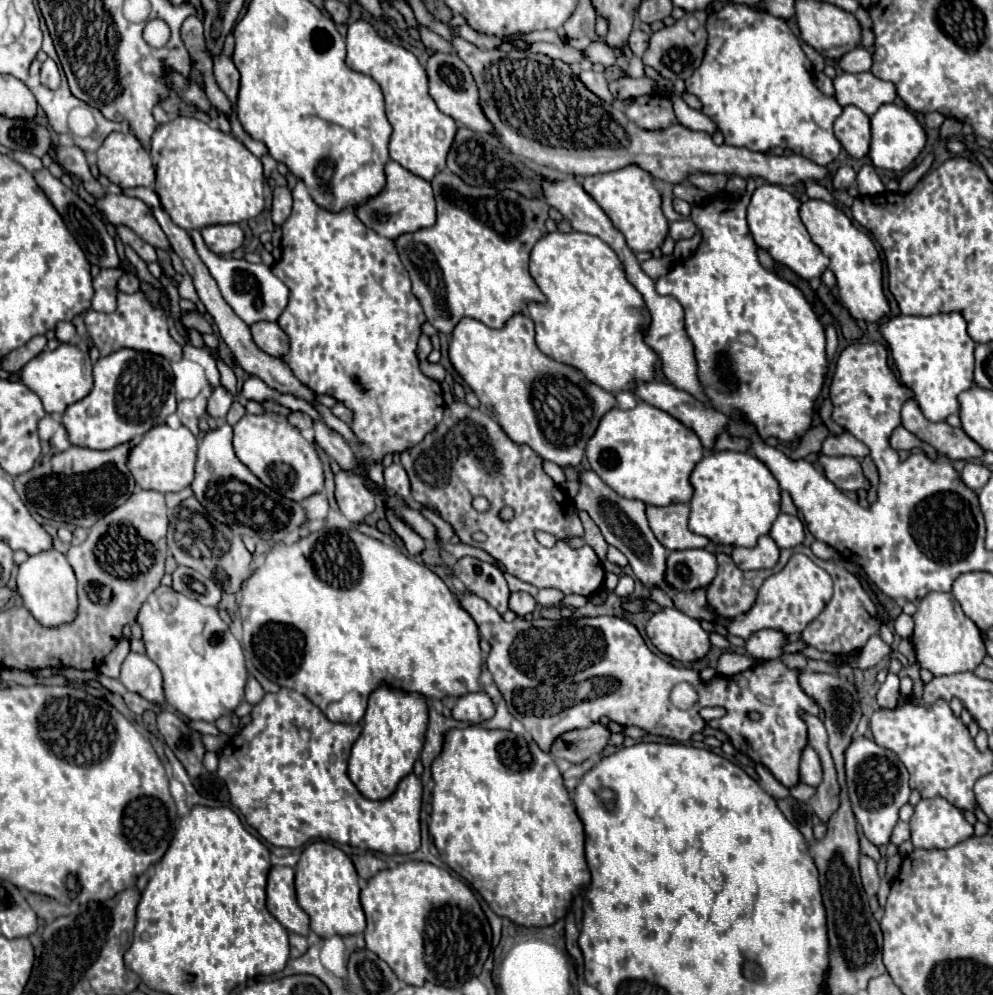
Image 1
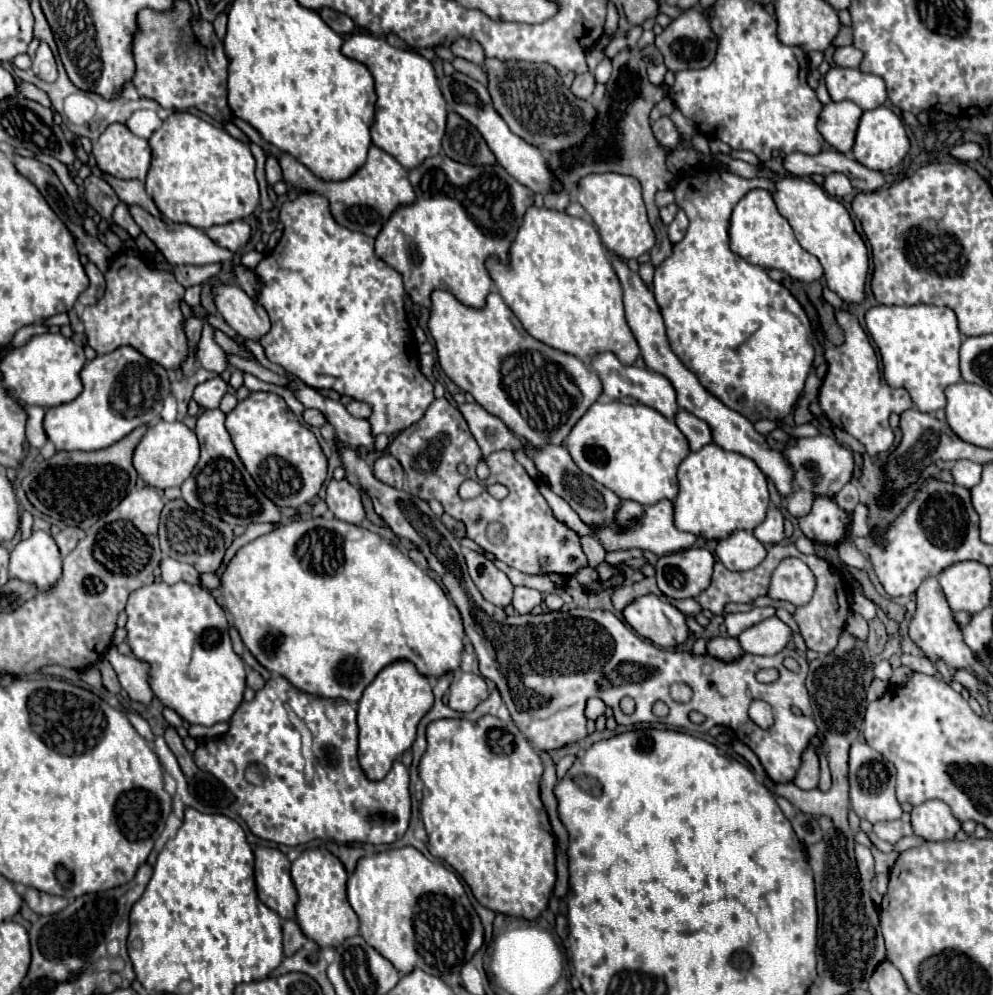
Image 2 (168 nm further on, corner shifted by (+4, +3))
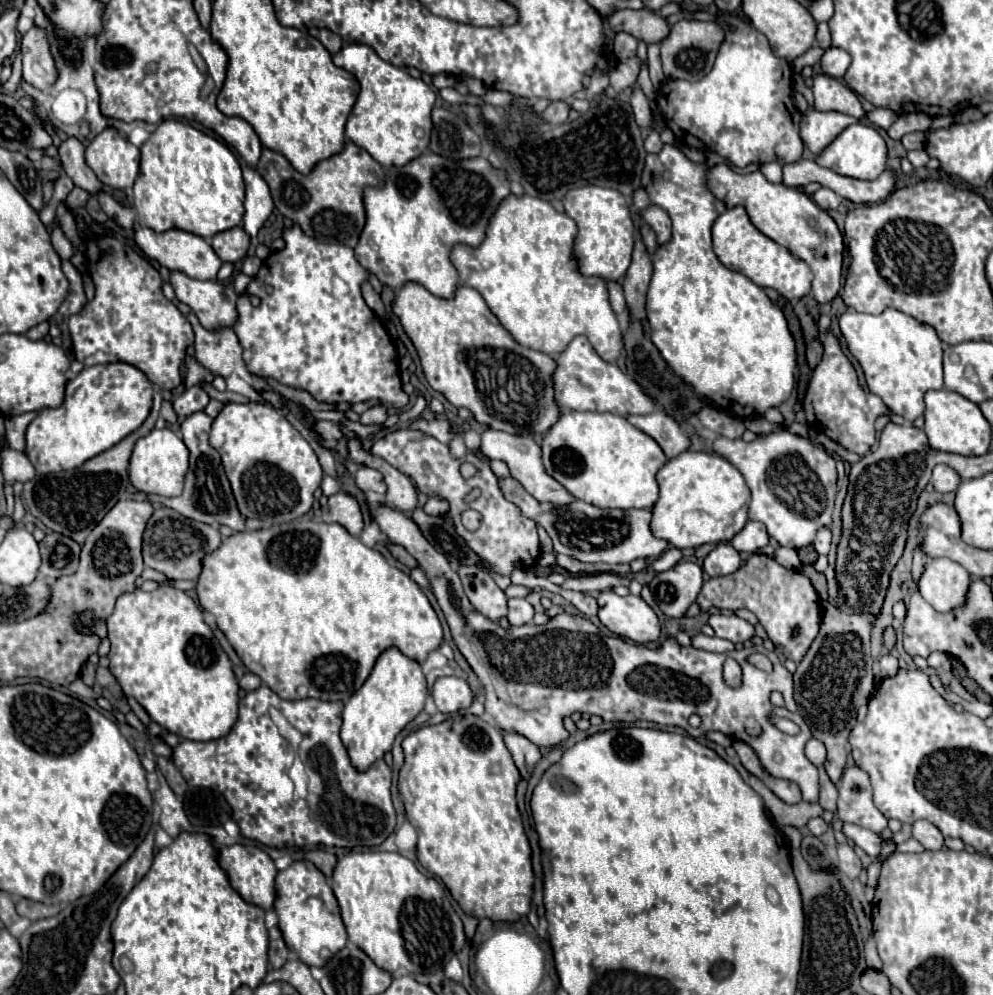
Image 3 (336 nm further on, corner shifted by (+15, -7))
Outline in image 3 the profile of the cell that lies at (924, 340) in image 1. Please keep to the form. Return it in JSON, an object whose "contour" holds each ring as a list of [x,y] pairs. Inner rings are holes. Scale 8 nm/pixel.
{"contour":[[[891,307],[879,315],[847,309],[839,317],[839,329],[863,369],[869,391],[879,395],[891,413],[907,421],[923,415],[923,395],[929,389],[943,389],[943,343],[935,329]]]}

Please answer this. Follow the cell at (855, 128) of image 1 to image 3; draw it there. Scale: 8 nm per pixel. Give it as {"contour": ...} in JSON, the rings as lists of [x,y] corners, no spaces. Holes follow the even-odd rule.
{"contour":[[[807,111],[801,117],[801,139],[813,155],[821,153],[845,127],[857,123],[851,115],[837,111]]]}

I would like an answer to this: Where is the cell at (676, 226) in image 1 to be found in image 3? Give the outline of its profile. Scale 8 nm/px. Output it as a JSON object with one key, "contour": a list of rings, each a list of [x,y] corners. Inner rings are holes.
{"contour":[[[649,205],[649,207],[647,207],[645,211],[641,211],[639,215],[641,215],[641,219],[643,219],[647,225],[653,227],[659,245],[663,245],[663,243],[667,243],[667,241],[671,239],[671,219],[669,219],[669,215],[667,215],[661,207]]]}

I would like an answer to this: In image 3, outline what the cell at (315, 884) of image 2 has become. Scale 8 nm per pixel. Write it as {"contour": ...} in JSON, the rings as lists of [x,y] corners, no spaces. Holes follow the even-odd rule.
{"contour":[[[293,861],[287,869],[279,871],[275,891],[275,913],[279,917],[279,929],[283,933],[283,939],[305,965],[323,967],[327,959],[321,957],[321,949],[329,949],[329,955],[335,955],[337,951],[341,951],[341,947],[347,945],[347,933],[341,921],[337,899],[325,875],[311,861]]]}

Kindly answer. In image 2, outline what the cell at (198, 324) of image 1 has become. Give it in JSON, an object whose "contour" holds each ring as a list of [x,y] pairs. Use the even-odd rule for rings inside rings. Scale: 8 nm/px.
{"contour":[[[216,329],[216,343],[226,351],[226,353],[236,353],[236,355],[240,355],[240,357],[246,357],[246,359],[254,359],[252,357],[252,353],[248,353],[246,349],[242,349],[240,345],[236,345],[226,333],[222,333],[220,329]]]}

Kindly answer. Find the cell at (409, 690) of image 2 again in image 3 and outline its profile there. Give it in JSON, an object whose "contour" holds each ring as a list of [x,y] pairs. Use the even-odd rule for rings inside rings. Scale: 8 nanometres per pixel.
{"contour":[[[397,647],[385,649],[377,657],[373,671],[363,687],[351,695],[343,709],[341,741],[349,751],[351,763],[359,771],[365,771],[373,761],[383,757],[391,749],[395,735],[423,711],[425,699],[427,681],[421,671],[421,663],[409,659]]]}

